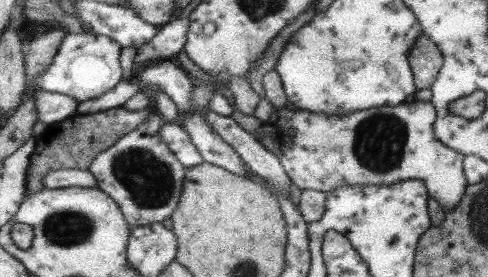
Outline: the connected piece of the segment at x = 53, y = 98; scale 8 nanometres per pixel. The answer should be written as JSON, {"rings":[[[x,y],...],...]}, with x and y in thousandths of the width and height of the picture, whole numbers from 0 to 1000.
{"rings":[[[74,321],[66,332],[72,386],[82,440],[105,451],[127,440],[133,426],[145,422],[158,401],[162,368],[133,339],[117,332],[94,332]]]}

